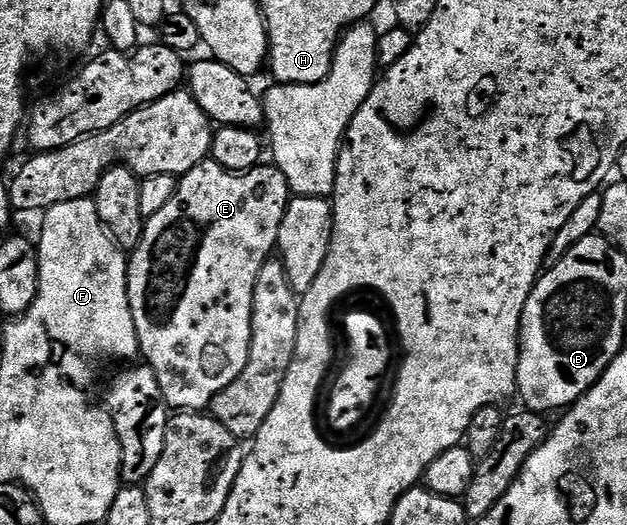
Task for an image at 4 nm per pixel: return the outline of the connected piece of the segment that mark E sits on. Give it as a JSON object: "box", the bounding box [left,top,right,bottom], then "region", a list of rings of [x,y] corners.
{"box":[127,159,293,411],"region":[[[210,159],[203,161],[197,167],[193,167],[188,173],[179,177],[179,186],[173,195],[173,199],[169,199],[169,203],[165,203],[165,207],[161,207],[161,211],[157,211],[157,215],[146,218],[143,226],[143,238],[139,240],[139,245],[130,254],[127,262],[127,294],[129,295],[129,307],[133,311],[133,323],[137,327],[137,339],[139,340],[139,351],[142,360],[151,368],[153,375],[157,379],[157,383],[161,383],[161,395],[167,400],[168,406],[175,411],[203,411],[211,404],[221,391],[225,391],[225,387],[229,387],[229,383],[233,383],[233,379],[237,379],[237,375],[241,375],[241,371],[245,371],[245,363],[249,359],[249,347],[251,346],[251,316],[253,315],[253,287],[257,283],[257,275],[261,271],[261,267],[276,252],[279,243],[279,228],[281,227],[281,219],[287,210],[287,203],[291,200],[293,194],[291,188],[287,185],[285,175],[281,175],[281,171],[275,168],[271,163],[260,163],[254,169],[250,169],[248,173],[231,173],[225,167],[221,167],[217,162]]]}

